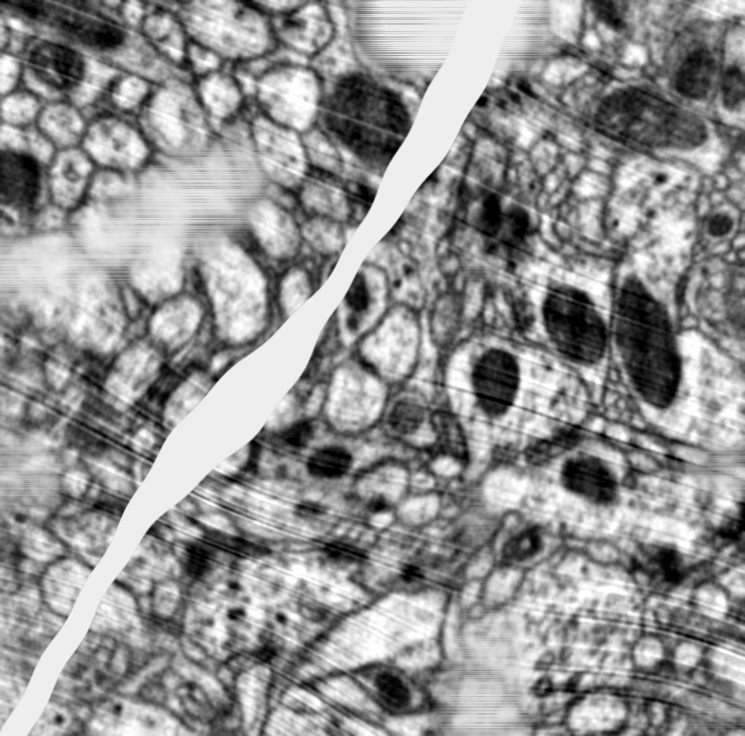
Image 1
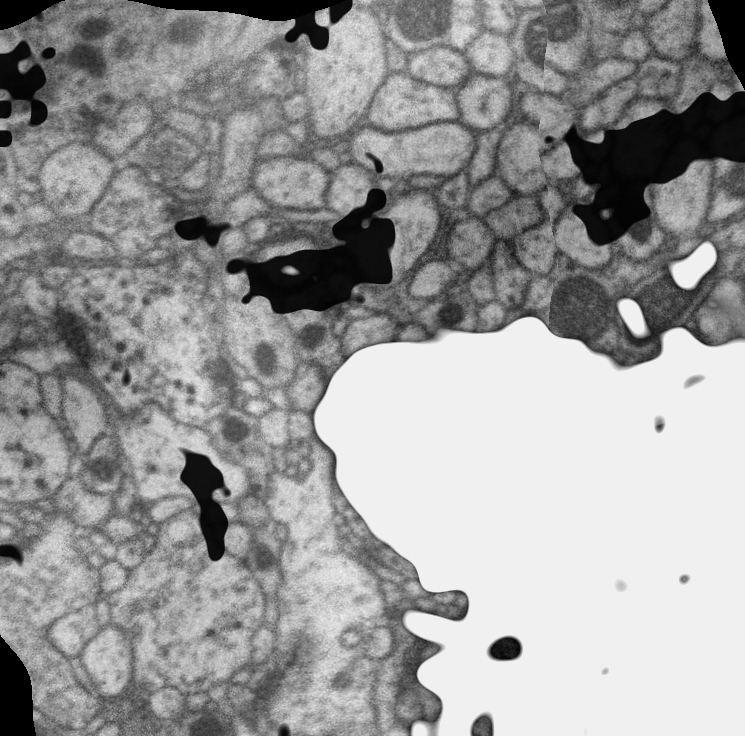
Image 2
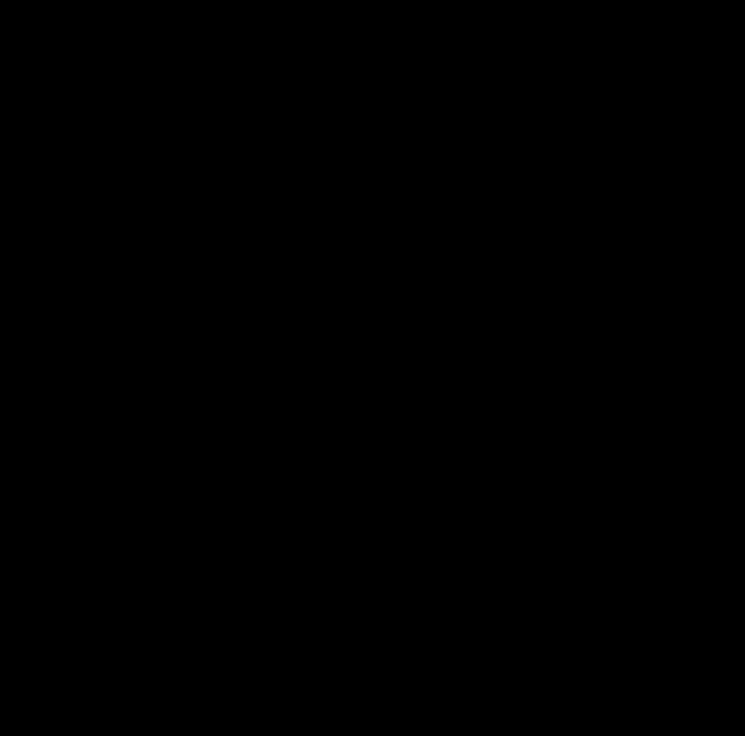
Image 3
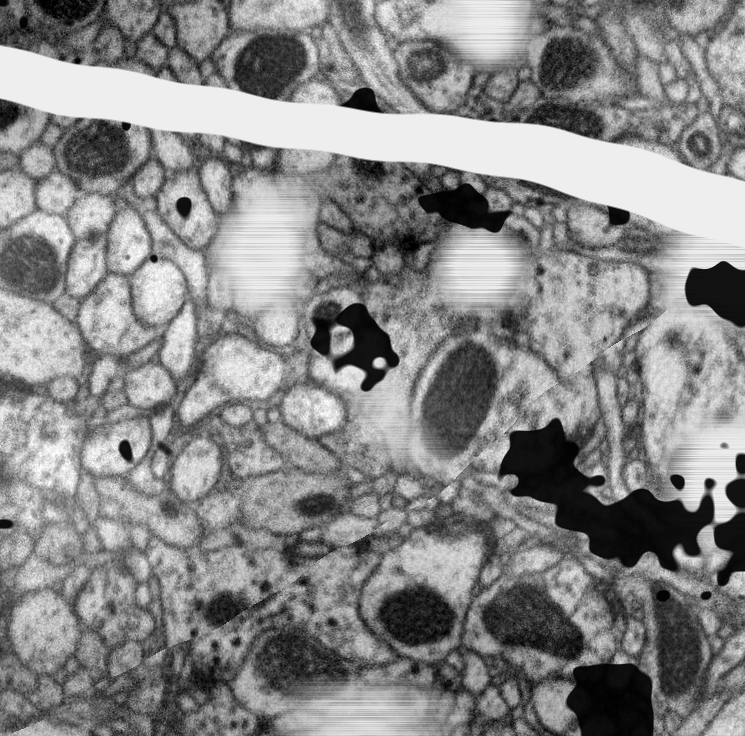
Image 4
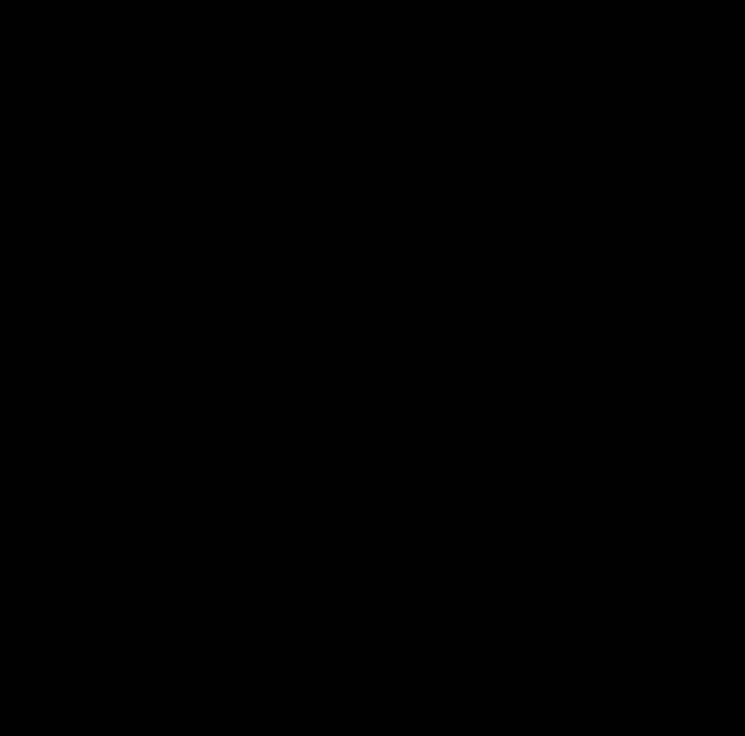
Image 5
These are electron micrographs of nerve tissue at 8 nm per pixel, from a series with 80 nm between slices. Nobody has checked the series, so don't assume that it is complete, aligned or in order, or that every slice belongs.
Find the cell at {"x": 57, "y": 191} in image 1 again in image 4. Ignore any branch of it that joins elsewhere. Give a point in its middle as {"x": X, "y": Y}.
{"x": 88, "y": 267}

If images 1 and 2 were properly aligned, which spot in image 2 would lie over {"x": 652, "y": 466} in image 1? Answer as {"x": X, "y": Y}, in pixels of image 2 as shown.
{"x": 380, "y": 658}

